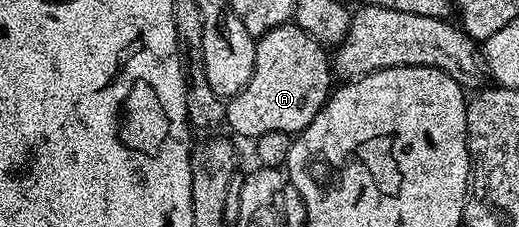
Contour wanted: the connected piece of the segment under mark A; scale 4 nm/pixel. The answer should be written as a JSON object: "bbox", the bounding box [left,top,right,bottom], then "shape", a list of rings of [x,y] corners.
{"bbox":[225,24,331,140],"shape":[[[295,24],[271,28],[256,39],[254,71],[238,94],[228,99],[225,122],[241,138],[255,140],[263,132],[287,132],[296,135],[325,107],[331,85],[331,58],[322,46]]]}

